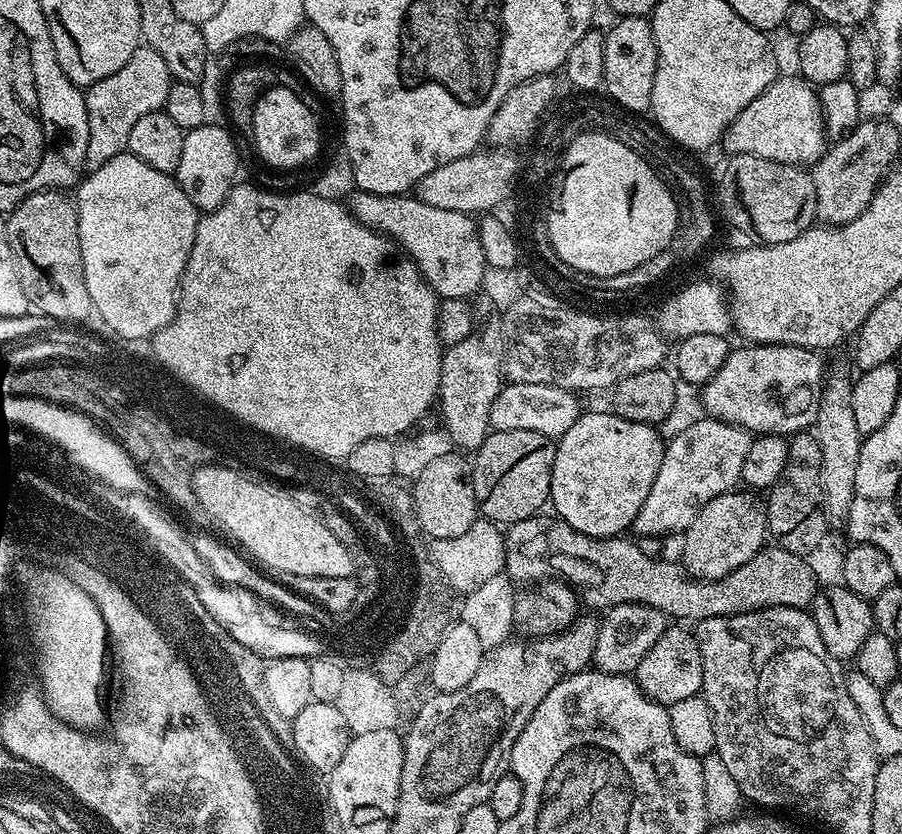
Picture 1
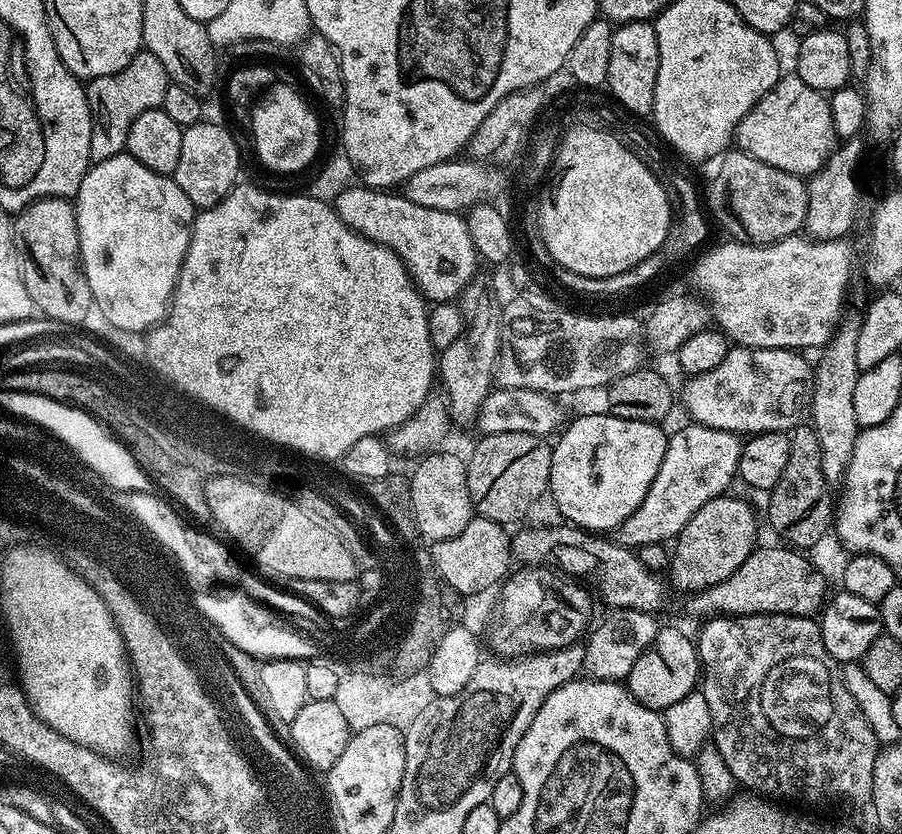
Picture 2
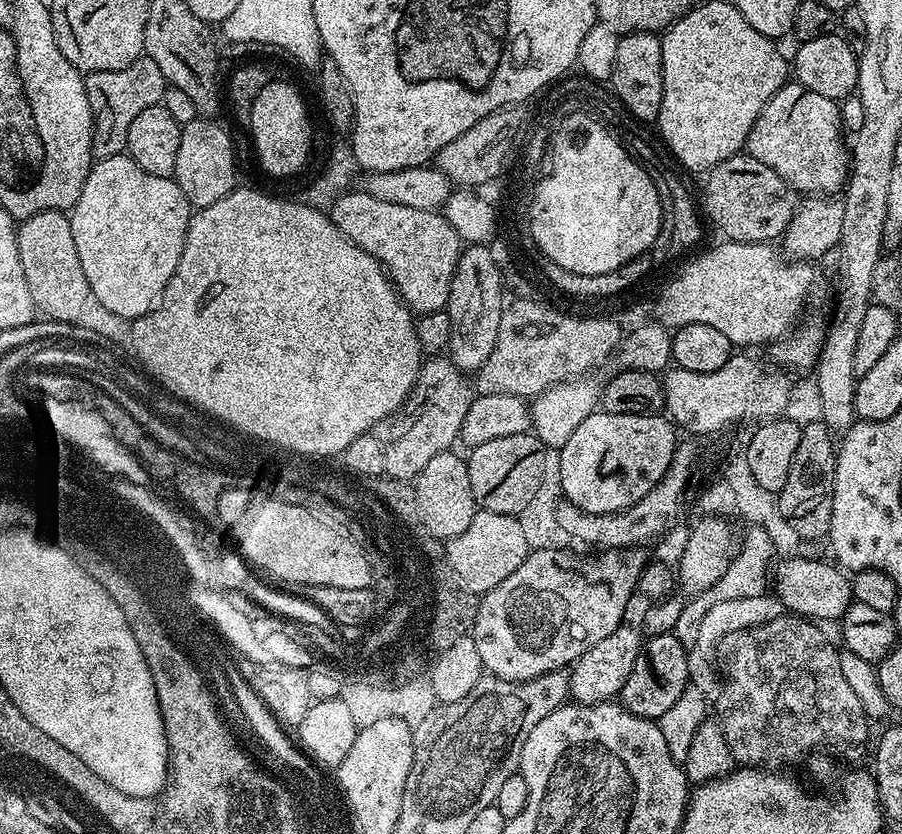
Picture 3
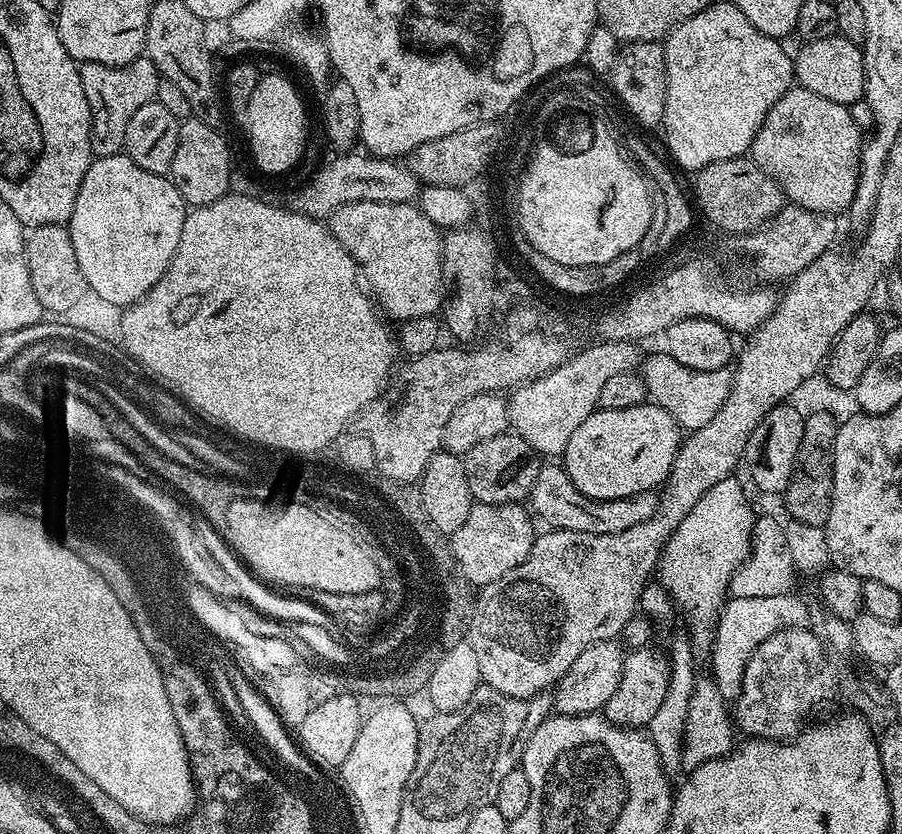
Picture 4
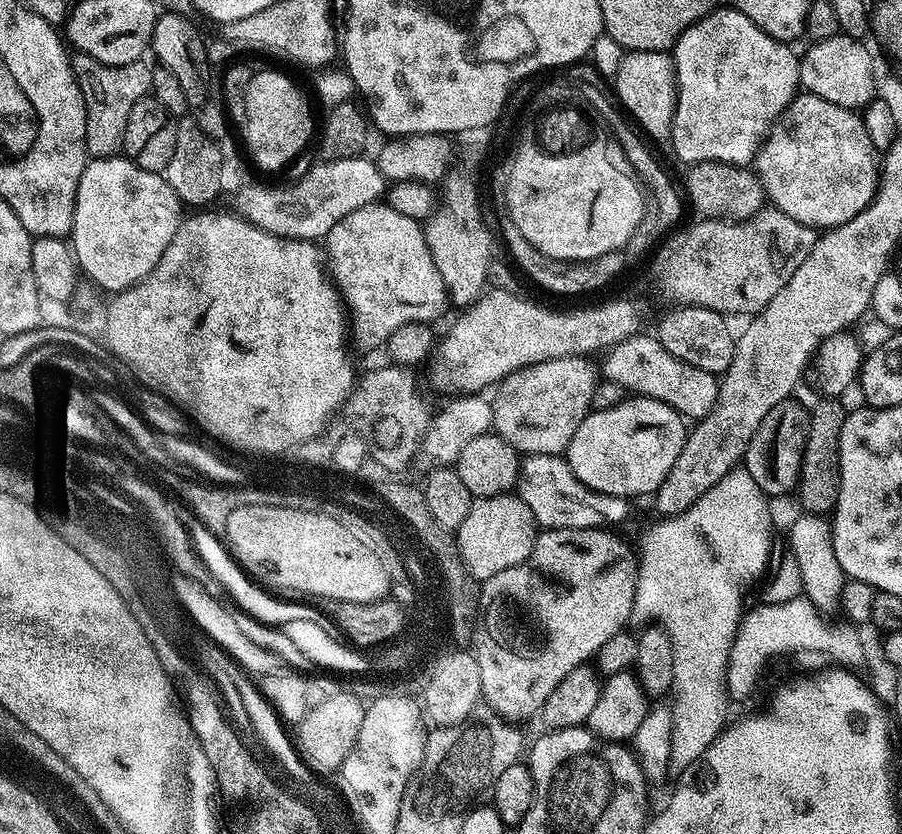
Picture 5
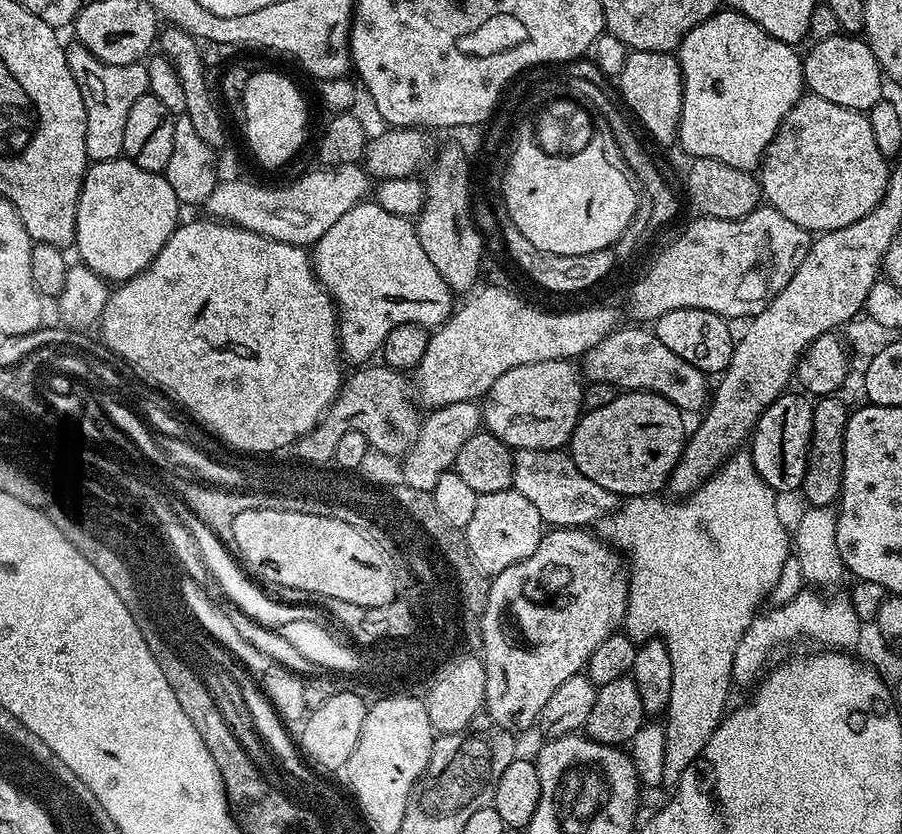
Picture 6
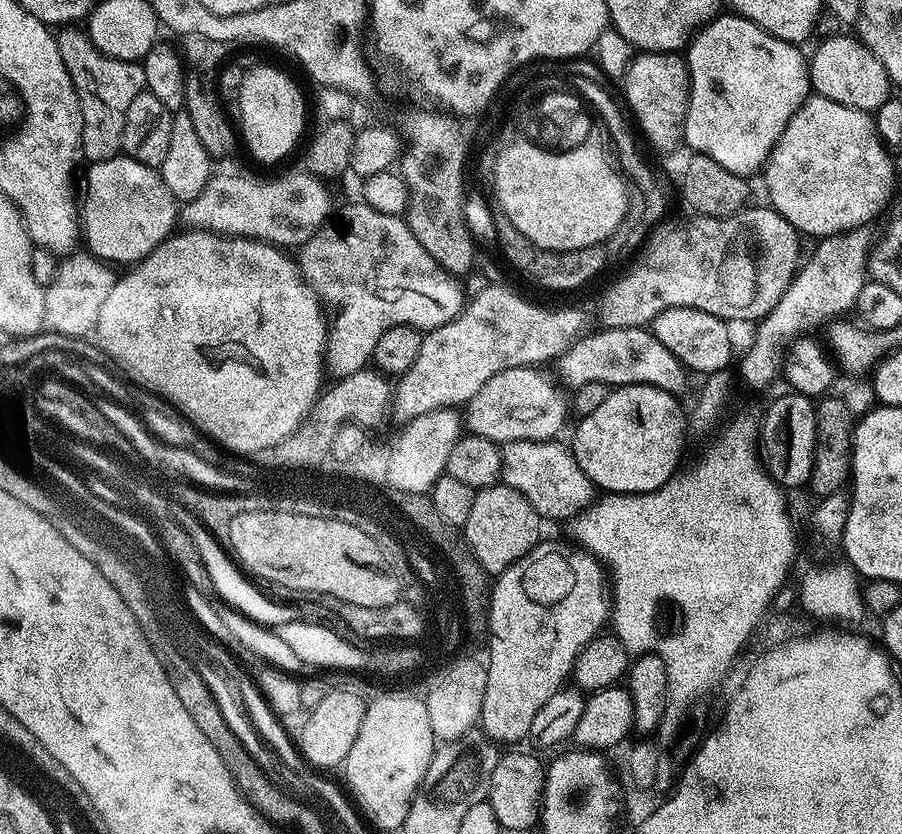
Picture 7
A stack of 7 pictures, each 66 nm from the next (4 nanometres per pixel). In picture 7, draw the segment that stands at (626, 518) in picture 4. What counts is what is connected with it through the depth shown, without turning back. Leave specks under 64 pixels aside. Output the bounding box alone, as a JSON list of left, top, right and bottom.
[500,440,594,521]

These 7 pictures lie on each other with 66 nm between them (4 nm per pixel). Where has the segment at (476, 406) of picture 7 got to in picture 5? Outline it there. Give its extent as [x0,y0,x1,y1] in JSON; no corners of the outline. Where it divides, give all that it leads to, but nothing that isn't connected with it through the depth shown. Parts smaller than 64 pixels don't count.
[491,356,598,456]

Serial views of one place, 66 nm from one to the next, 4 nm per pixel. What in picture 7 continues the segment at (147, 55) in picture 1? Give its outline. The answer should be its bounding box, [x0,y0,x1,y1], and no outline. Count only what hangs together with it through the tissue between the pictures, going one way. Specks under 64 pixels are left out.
[56,26,145,164]

